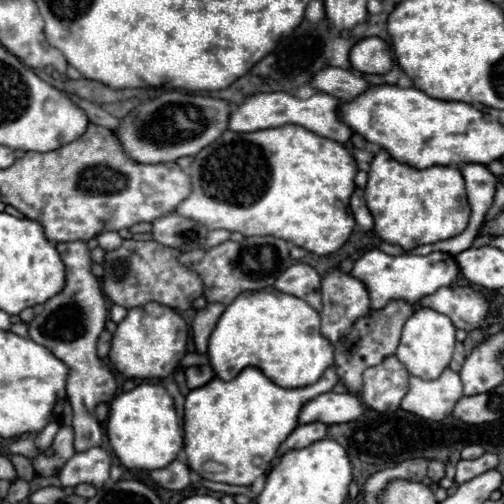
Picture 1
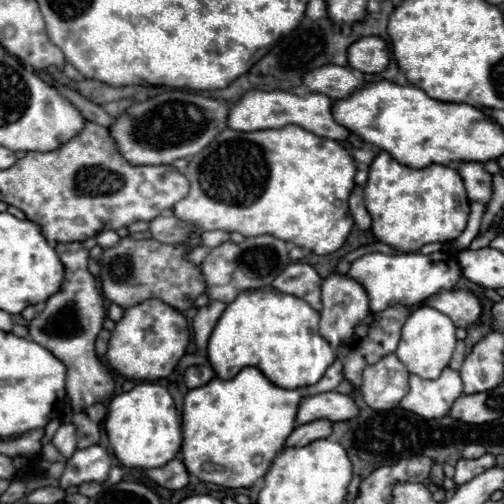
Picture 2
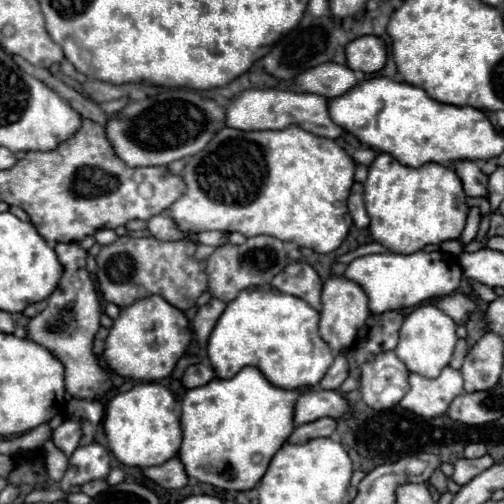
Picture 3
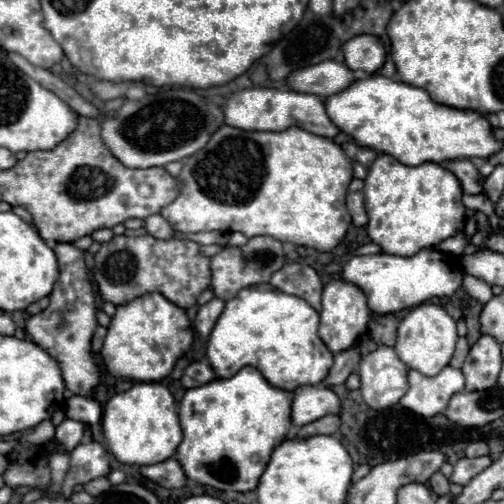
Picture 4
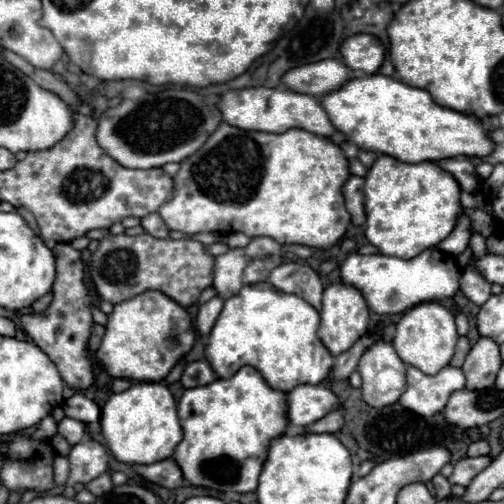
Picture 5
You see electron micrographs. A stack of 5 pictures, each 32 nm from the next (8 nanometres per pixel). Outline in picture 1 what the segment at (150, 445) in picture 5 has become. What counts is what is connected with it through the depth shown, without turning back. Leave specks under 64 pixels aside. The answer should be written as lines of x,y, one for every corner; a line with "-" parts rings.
138,384
134,390
118,394
110,402
106,434
118,460
126,468
136,470
156,470
168,466
184,444
174,400
162,384

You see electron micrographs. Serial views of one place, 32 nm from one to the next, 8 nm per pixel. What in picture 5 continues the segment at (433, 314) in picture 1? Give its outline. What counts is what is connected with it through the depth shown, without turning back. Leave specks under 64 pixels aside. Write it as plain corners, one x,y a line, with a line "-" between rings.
424,302
418,304
416,308
410,308
400,318
392,338
392,346
398,352
398,356
404,360
404,364
416,366
424,374
436,374
450,364
454,356
456,340
458,340
458,332
454,324
454,314
440,302

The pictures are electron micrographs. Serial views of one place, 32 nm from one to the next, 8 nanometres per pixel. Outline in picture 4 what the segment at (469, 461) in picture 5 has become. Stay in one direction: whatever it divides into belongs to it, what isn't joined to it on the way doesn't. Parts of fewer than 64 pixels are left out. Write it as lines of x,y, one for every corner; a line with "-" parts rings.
480,456
480,458
460,458
454,466
454,474
450,476
450,482
456,482
460,486
466,486
476,474
486,470
492,464
490,456

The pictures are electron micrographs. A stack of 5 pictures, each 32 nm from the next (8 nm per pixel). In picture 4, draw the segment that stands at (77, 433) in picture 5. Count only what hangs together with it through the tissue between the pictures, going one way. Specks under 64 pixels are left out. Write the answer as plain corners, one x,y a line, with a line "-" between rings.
64,418
62,424
56,428
56,440
62,442
62,444
68,448
68,452
70,452
76,444
80,444
82,436
84,436
84,422
76,422
76,420

